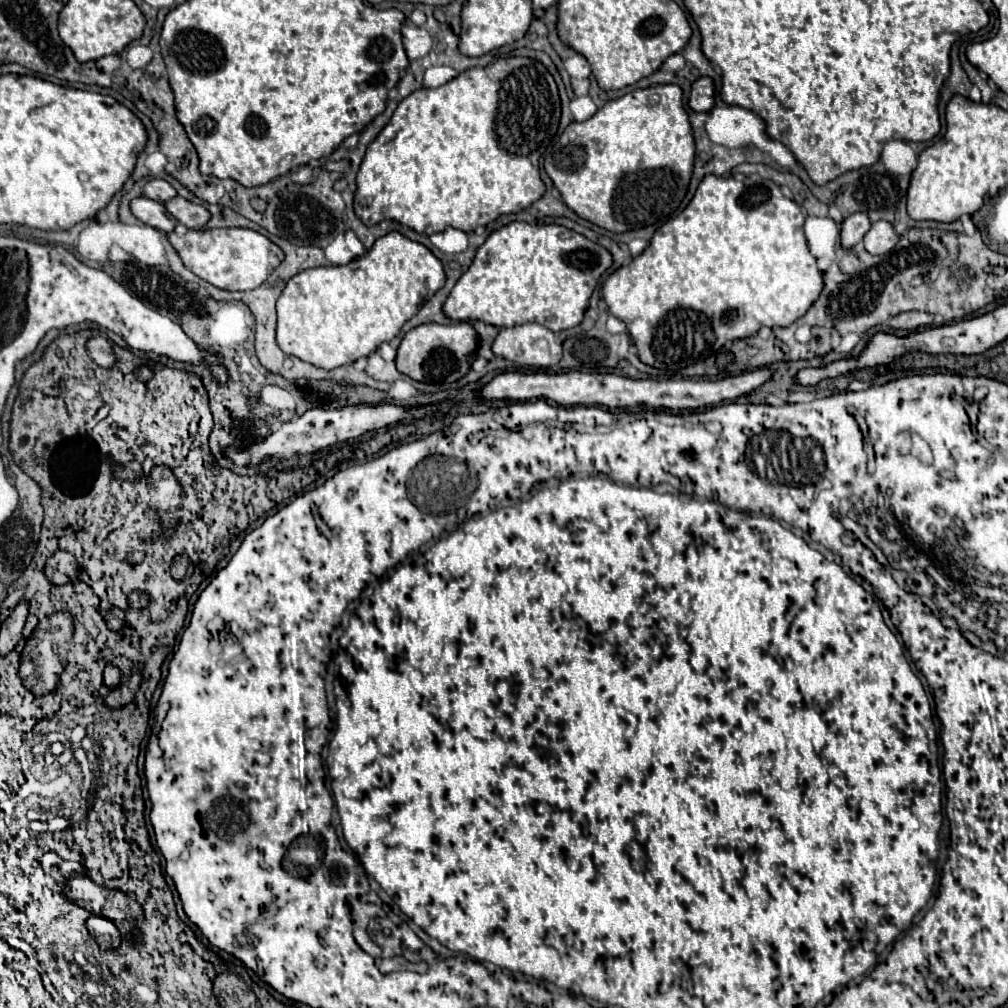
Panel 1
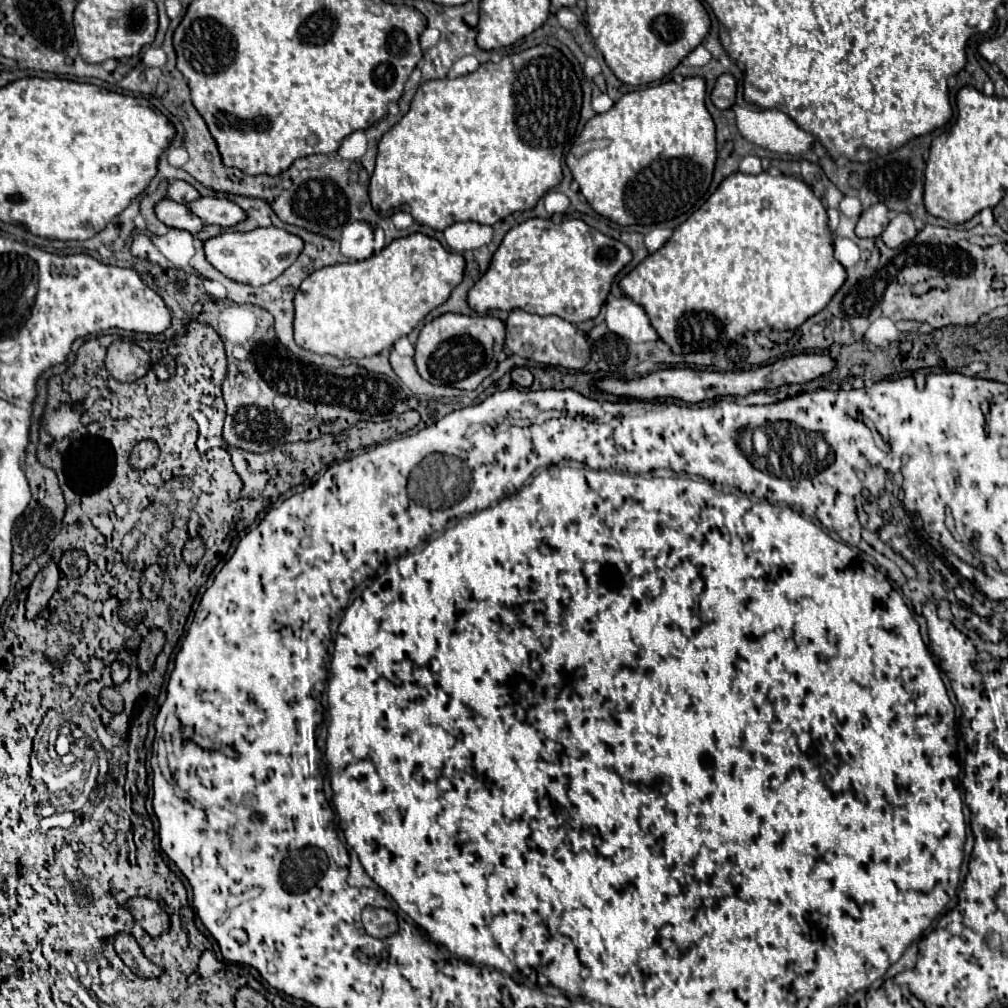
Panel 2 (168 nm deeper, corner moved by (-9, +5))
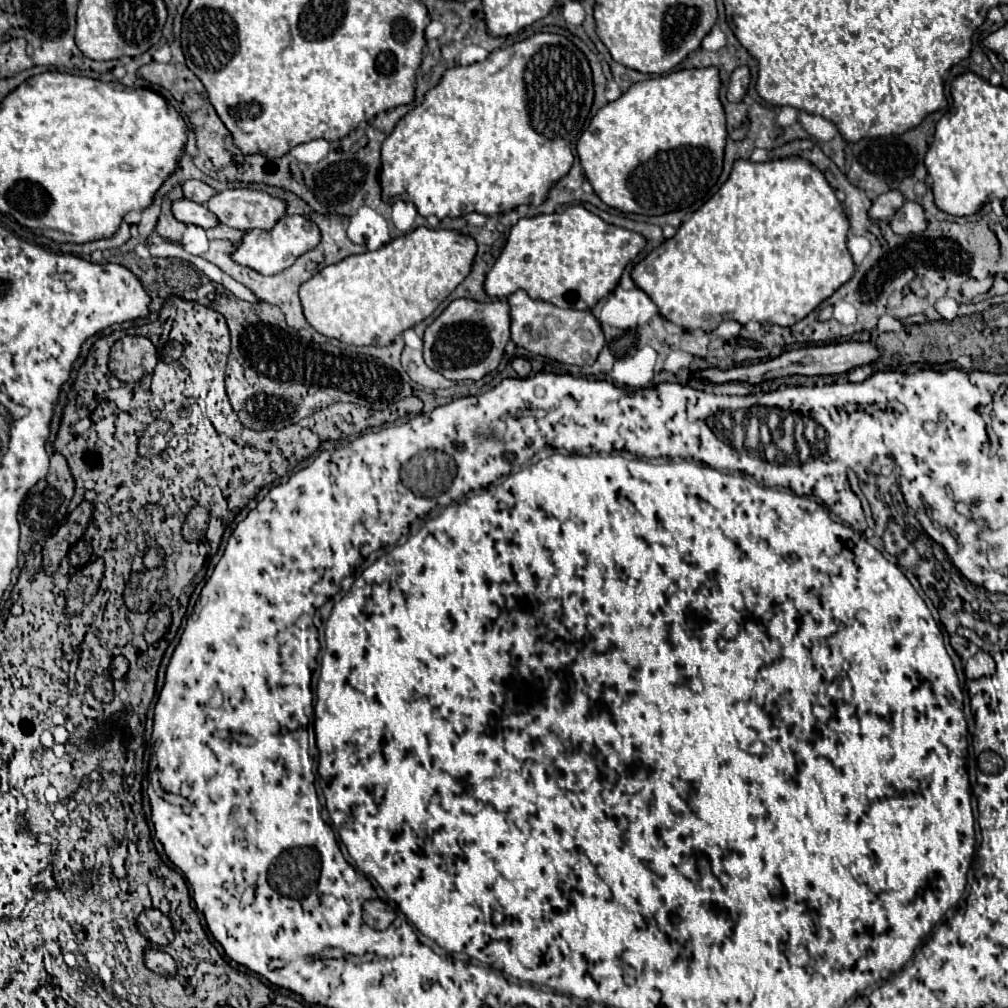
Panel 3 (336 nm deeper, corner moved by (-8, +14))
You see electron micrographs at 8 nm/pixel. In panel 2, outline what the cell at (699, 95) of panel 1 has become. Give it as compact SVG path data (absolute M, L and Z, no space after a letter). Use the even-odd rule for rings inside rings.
M729 73L721 75L717 79L717 85L715 85L713 93L711 93L711 101L719 109L729 109L729 107L735 105L735 97L737 97L737 79Z

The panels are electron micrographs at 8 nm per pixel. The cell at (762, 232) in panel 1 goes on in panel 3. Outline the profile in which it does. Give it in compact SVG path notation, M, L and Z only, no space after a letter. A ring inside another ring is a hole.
M798 156L764 164L736 160L730 178L678 228L676 236L664 240L632 268L632 280L650 294L662 318L688 332L712 332L726 318L740 324L758 320L794 326L852 278L854 262L846 248L846 234L848 220L842 216L842 204L814 164Z

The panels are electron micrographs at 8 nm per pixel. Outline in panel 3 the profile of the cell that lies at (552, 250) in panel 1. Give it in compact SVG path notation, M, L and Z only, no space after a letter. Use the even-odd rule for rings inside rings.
M584 206L520 218L512 226L500 258L486 274L484 292L490 298L506 298L516 290L524 290L530 298L552 302L560 308L590 310L614 290L624 266L638 256L644 244L640 234L606 224Z

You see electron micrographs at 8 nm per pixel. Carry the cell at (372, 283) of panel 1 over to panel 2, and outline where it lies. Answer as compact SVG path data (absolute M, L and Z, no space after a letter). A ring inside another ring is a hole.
M423 233L395 239L381 253L375 253L365 261L323 267L311 273L295 295L295 341L303 349L319 355L335 355L339 359L377 355L383 349L393 347L399 337L409 335L429 311L445 303L451 291L463 281L463 271L465 259L461 253L445 249L437 239Z

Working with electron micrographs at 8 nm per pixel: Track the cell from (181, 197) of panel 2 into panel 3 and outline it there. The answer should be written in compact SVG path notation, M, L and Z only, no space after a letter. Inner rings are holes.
M186 180L186 182L182 184L182 192L184 192L184 198L194 200L194 202L198 202L198 204L204 204L210 196L216 194L214 188L210 188L208 184L204 184L204 182L200 182L200 180Z

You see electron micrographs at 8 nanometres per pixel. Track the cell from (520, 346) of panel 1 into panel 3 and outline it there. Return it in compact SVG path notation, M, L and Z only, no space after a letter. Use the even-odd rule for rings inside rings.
M518 290L508 298L510 318L512 318L512 342L530 350L532 354L540 354L546 358L554 358L562 364L592 364L598 358L598 352L604 346L604 334L600 330L600 322L594 322L594 316L584 310L564 310L550 302L532 300L526 292Z

